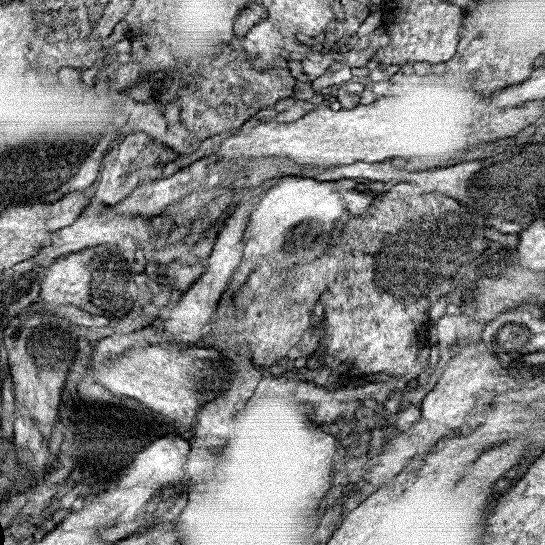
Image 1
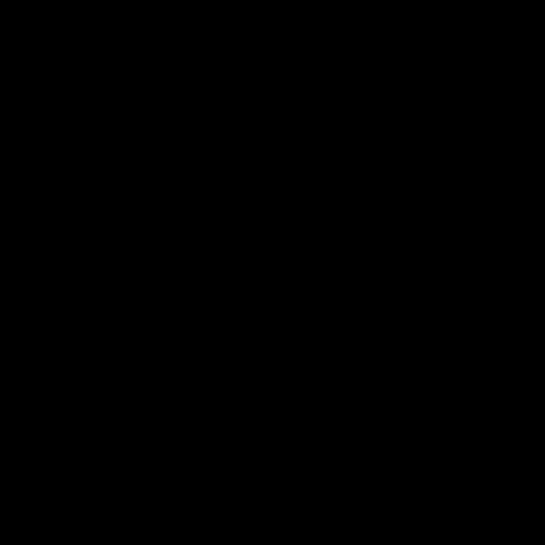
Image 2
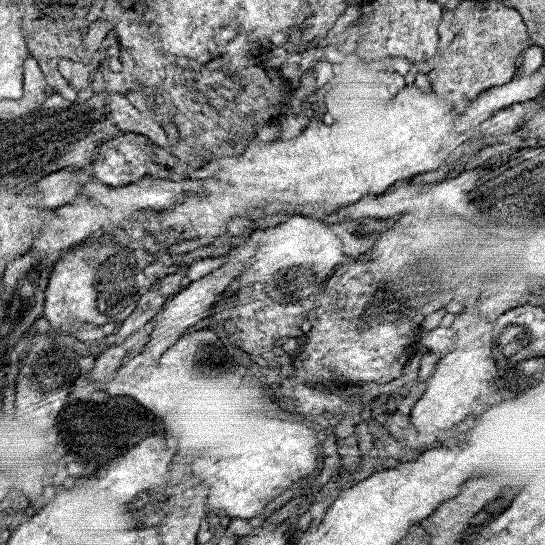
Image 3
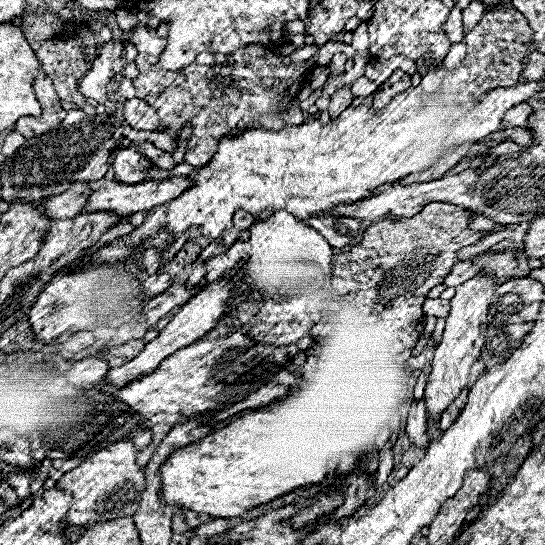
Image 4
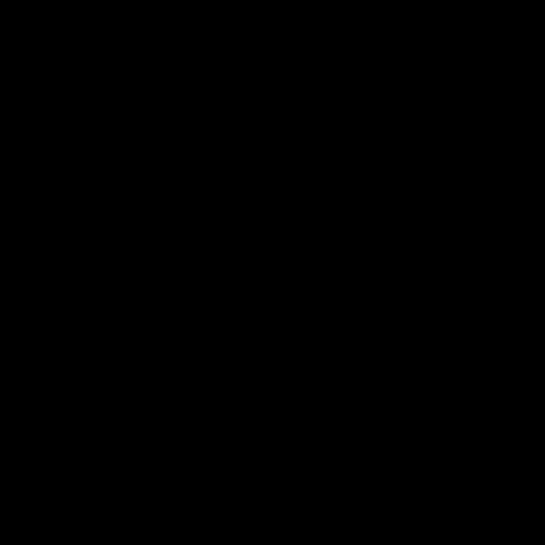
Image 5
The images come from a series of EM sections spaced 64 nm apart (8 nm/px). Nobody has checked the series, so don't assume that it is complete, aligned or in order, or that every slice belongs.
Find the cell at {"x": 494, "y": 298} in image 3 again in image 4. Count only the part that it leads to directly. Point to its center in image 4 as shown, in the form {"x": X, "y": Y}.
{"x": 499, "y": 259}

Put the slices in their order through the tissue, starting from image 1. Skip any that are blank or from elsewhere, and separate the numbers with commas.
1, 3, 4

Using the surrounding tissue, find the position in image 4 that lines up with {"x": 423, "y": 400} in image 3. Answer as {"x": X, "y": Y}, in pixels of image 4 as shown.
{"x": 433, "y": 374}

